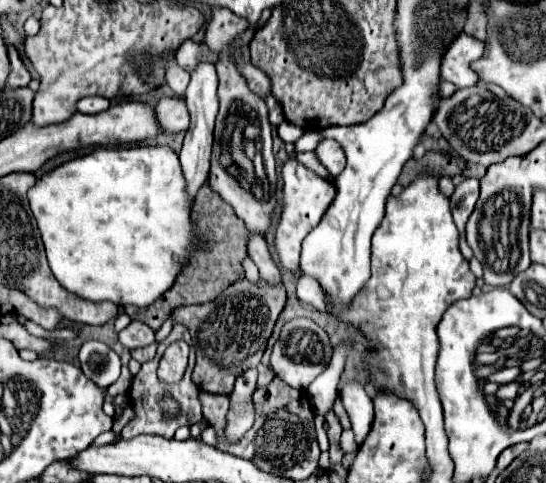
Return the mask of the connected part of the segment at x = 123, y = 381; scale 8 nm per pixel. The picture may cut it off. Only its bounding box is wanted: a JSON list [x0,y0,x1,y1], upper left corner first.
[107,367,131,397]

